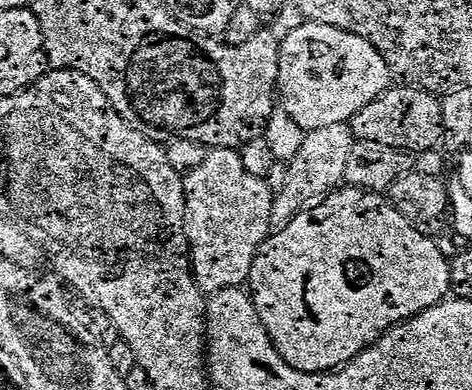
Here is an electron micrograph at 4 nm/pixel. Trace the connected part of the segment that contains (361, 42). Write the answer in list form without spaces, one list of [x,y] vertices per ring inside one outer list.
[[[306,20],[287,38],[281,39],[278,48],[278,89],[280,106],[299,124],[305,132],[316,128],[328,128],[332,124],[349,123],[350,119],[368,104],[381,98],[385,90],[391,89],[390,66],[380,56],[380,52],[368,40],[347,30],[325,26],[319,22]]]

